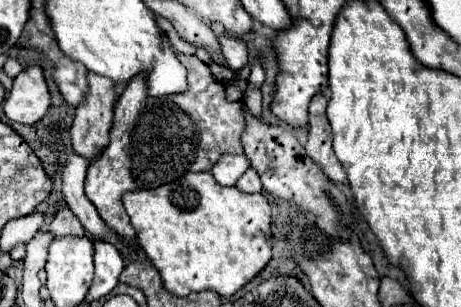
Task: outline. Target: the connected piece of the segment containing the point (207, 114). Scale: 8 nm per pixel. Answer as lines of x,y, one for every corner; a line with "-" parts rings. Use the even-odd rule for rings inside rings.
178,50
174,54
186,64
188,92
164,96
162,104
158,102
158,116
144,116
148,110
150,114
156,112
156,106
152,108
152,100
148,100
148,76
134,76
114,106
110,144
88,166
88,200
96,206
102,220
126,240
134,238
134,228
122,210
120,196
124,192
162,186
188,172
210,172
222,154
244,154
242,134
246,130
246,116
242,102
230,102
226,98
226,84
218,82
196,54
186,56

